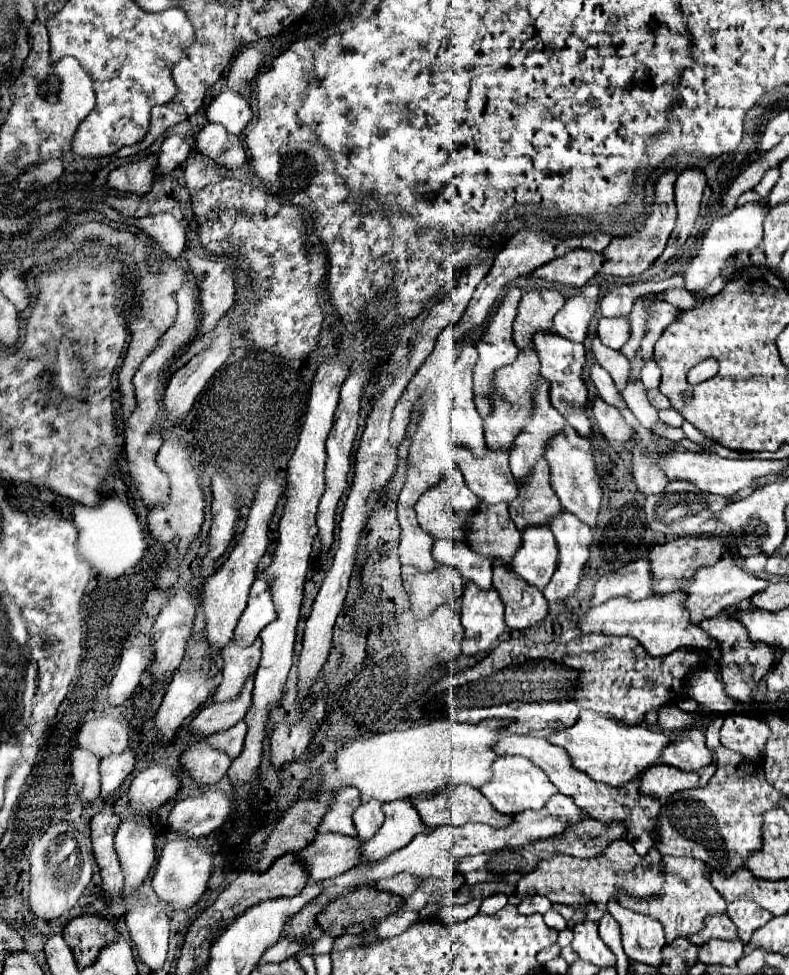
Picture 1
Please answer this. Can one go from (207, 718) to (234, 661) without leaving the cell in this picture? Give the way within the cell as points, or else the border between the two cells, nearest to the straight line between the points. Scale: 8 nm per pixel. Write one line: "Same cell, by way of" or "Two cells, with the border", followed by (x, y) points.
Two cells, with the border (211, 700), (226, 702), (236, 698), (243, 689), (245, 682), (250, 678), (250, 675), (254, 673)

